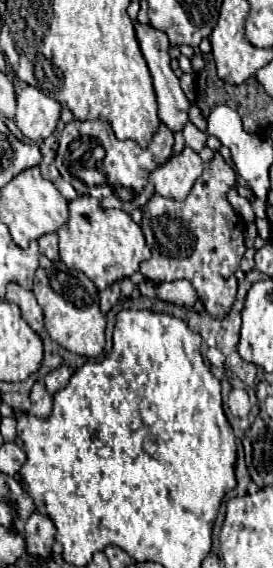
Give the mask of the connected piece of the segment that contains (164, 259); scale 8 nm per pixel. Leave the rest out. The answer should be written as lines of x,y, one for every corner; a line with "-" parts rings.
215,152
215,156
205,162
201,178
183,202
155,194
151,202
141,208
141,228
147,246
153,252
151,260
141,264
141,274
151,282
189,280
205,306
205,312
217,320
223,320
231,312
237,296
235,272
247,250
243,244
243,218
235,214
227,200
231,188
235,188
235,172
223,156

